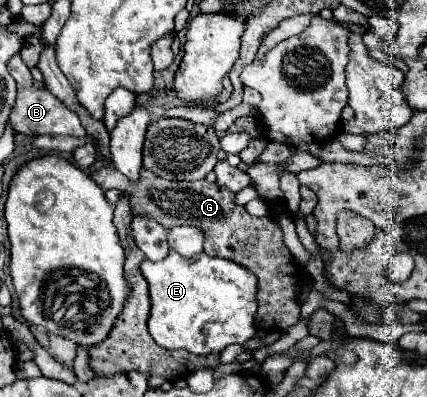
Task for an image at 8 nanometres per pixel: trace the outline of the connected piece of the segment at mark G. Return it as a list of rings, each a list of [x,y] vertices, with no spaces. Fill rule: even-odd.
[[[101,166],[95,172],[91,172],[91,178],[101,190],[121,190],[131,202],[133,216],[151,218],[159,222],[163,228],[173,228],[177,224],[193,224],[201,228],[205,234],[205,254],[227,258],[249,268],[259,280],[255,314],[257,328],[285,330],[299,322],[301,306],[295,302],[295,286],[301,280],[301,268],[295,264],[291,252],[283,244],[281,226],[273,218],[249,216],[245,208],[235,206],[235,194],[231,190],[207,180],[171,182],[155,176],[149,170],[143,170],[139,184],[131,184],[119,170],[107,166]]]

